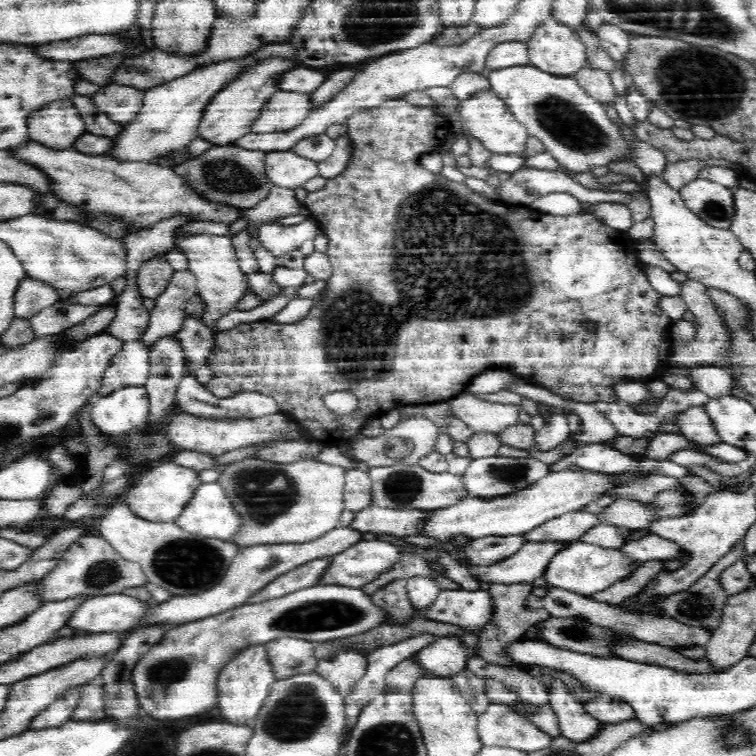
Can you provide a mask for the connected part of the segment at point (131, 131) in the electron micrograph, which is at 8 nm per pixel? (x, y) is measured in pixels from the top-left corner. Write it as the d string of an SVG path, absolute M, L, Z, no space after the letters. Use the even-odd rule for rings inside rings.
M282 41L279 44L270 44L250 53L249 56L236 60L218 61L196 68L194 72L175 78L154 88L145 90L143 105L140 112L132 122L126 125L123 133L115 137L117 146L112 153L104 156L116 160L136 160L136 162L156 162L162 155L171 151L184 149L192 140L197 138L198 128L205 107L209 100L234 75L237 75L246 65L255 63L268 55L282 55L282 57L295 57L296 49L292 48L291 41Z

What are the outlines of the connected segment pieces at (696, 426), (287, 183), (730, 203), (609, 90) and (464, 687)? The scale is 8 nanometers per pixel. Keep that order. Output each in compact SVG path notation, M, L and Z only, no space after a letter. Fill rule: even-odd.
M704 405L692 406L680 412L674 422L680 427L681 434L695 444L716 446L722 442Z
M292 150L266 153L266 176L274 186L297 189L319 175L316 160L296 155Z
M694 179L679 191L684 205L708 226L728 229L735 216L734 190L708 179Z
M590 65L583 66L578 73L574 74L579 85L592 96L592 98L600 101L605 106L614 106L614 97L616 91L610 81L609 72L595 69Z
M466 669L464 672L454 674L451 680L477 716L486 712L490 704L493 703L486 695L485 681L474 675L470 670Z

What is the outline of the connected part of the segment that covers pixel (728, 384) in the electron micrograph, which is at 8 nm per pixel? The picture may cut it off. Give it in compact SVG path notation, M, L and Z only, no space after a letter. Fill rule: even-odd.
M700 364L686 369L688 369L686 375L692 379L692 383L709 398L732 396L732 388L735 388L732 375L723 367L715 364Z

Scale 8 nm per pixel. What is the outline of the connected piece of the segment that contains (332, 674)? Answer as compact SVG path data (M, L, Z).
M342 651L328 658L320 659L315 669L345 697L365 676L367 657L354 651Z

